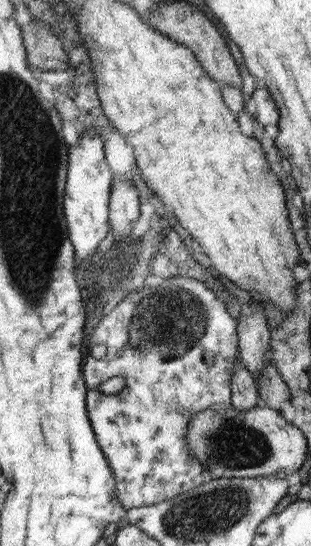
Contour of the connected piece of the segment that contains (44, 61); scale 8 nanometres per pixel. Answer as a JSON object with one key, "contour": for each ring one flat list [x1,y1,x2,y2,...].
{"contour":[[33,20,22,27,22,42,30,67,43,72,65,71,71,68,70,58,57,36,41,21]]}

